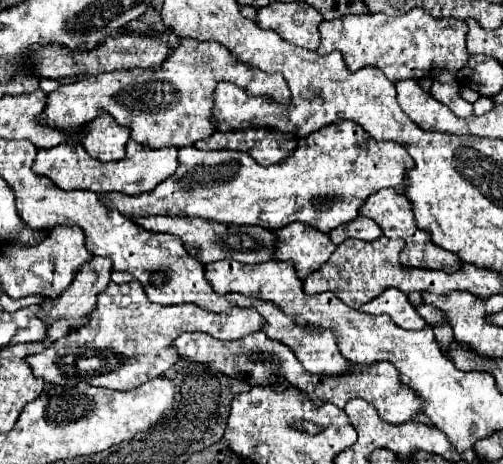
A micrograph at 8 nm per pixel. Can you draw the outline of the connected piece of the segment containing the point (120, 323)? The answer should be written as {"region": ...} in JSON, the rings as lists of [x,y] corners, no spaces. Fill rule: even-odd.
{"region":[[[110,282],[98,296],[98,306],[84,326],[70,330],[44,352],[26,356],[26,362],[34,376],[48,384],[76,386],[78,382],[88,382],[112,390],[132,390],[162,376],[180,360],[172,342],[184,332],[206,332],[220,340],[236,340],[258,330],[262,330],[262,318],[254,308],[232,306],[226,312],[214,314],[194,304],[160,306],[146,298],[140,282]],[[86,354],[88,358],[96,356],[96,360],[86,360]]]}

